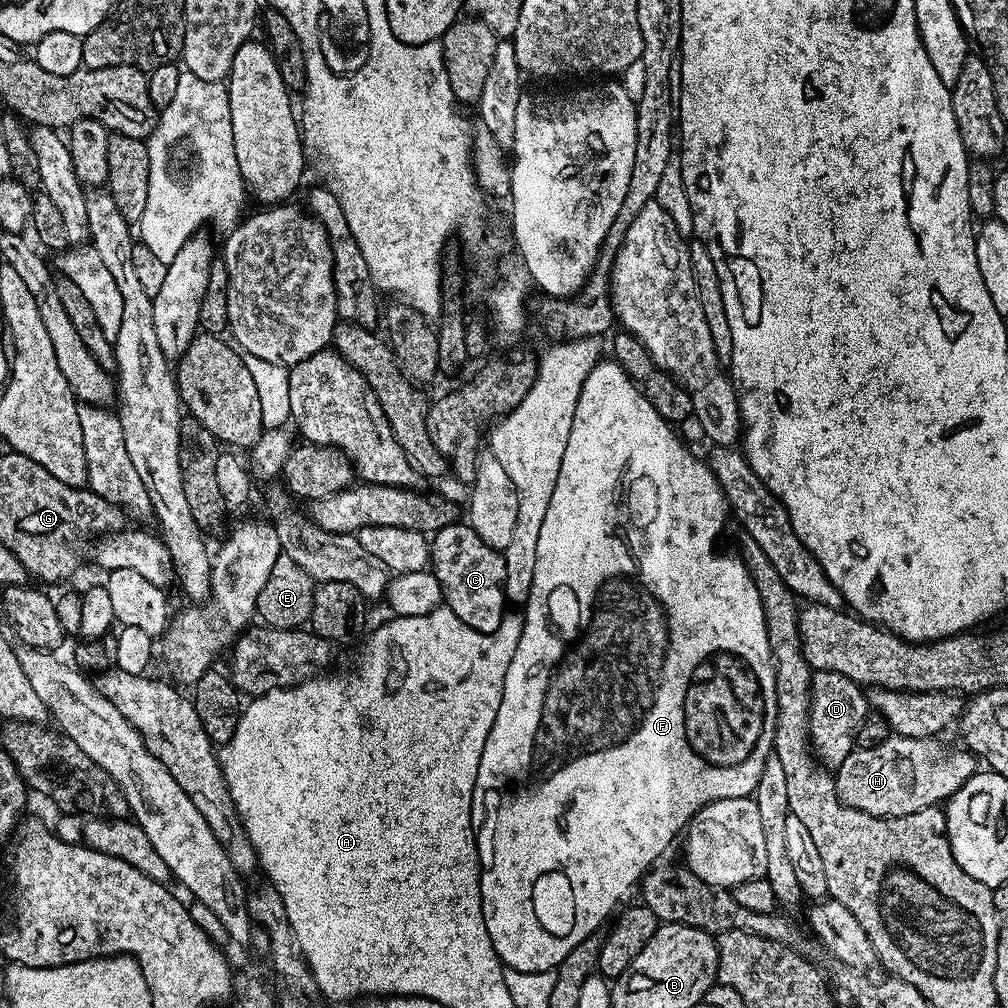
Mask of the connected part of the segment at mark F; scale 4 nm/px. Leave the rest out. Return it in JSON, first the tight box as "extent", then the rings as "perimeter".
{"extent":[472,358,776,971],"perimeter":[[[605,358],[604,361],[593,363],[588,372],[586,382],[582,382],[582,390],[578,394],[578,406],[574,406],[574,422],[570,426],[570,438],[566,442],[566,454],[562,454],[562,466],[558,474],[558,482],[554,482],[554,494],[550,494],[550,506],[546,506],[546,519],[542,522],[542,531],[538,534],[538,554],[534,562],[534,582],[530,586],[528,603],[523,605],[522,615],[524,629],[522,638],[518,638],[518,650],[514,650],[514,658],[510,658],[510,670],[506,670],[506,682],[502,694],[502,706],[498,706],[498,718],[494,718],[494,726],[490,726],[490,734],[486,738],[486,746],[482,746],[482,762],[478,762],[478,778],[474,782],[472,795],[472,823],[476,829],[476,848],[480,852],[480,897],[482,898],[482,914],[486,922],[486,934],[490,934],[490,942],[498,954],[500,963],[505,968],[518,971],[550,971],[556,969],[564,961],[566,954],[578,946],[587,936],[597,931],[596,927],[607,921],[617,911],[620,899],[628,891],[639,885],[643,875],[657,863],[656,860],[672,844],[672,839],[688,827],[689,820],[701,808],[722,798],[738,798],[752,796],[760,777],[767,756],[774,752],[776,743],[776,664],[772,660],[770,638],[766,634],[766,618],[762,610],[762,598],[758,598],[758,586],[754,586],[754,578],[750,578],[748,568],[739,555],[723,556],[716,552],[716,535],[730,520],[730,509],[724,499],[724,491],[709,470],[707,463],[700,460],[676,437],[677,429],[654,410],[654,406],[644,395],[641,385],[628,377],[626,370],[618,366],[615,360]]]}

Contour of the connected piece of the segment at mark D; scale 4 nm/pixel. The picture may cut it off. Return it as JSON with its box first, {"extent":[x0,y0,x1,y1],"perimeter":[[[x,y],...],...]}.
{"extent":[808,671,869,770],"perimeter":[[[813,671],[812,686],[809,691],[808,732],[809,739],[816,749],[819,761],[835,770],[854,750],[856,732],[869,715],[865,689],[852,679],[837,671]]]}

